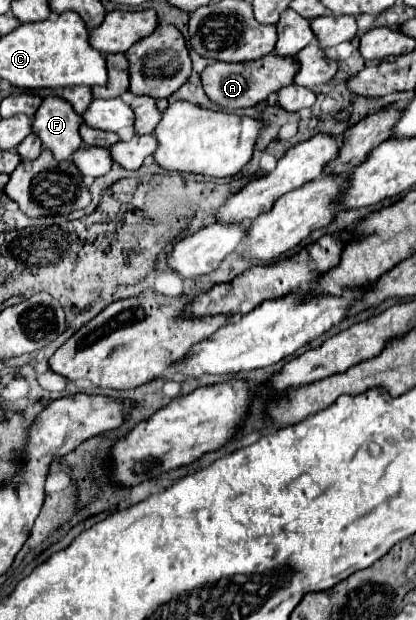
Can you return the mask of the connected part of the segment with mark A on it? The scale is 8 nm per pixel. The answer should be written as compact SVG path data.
M270 53L246 65L232 65L232 63L222 63L222 61L210 63L200 73L200 81L208 99L216 103L220 109L232 113L236 109L254 107L256 103L266 101L266 97L270 97L272 93L278 93L278 89L282 89L284 85L290 85L294 81L296 71L298 71L296 59L284 59L284 57L276 57L274 53Z

